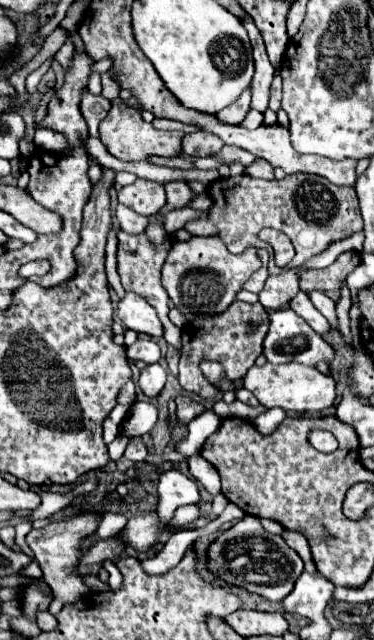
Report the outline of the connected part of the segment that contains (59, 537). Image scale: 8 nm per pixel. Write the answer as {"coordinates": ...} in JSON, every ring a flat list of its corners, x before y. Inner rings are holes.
{"coordinates":[[88,512,88,514,82,514,72,520,64,520,58,524,48,524,40,530,32,530,26,536,26,542,32,548,38,564,44,572,42,578,54,592,54,602,48,608,52,614,58,614,64,604,74,604,76,600,80,600,82,596,86,596,90,592,88,586,84,584,84,580,80,580,80,576,76,576,76,564,78,564,80,552,82,552,80,544,84,542,84,538,92,536,98,530,100,520,102,520,102,512]]}

